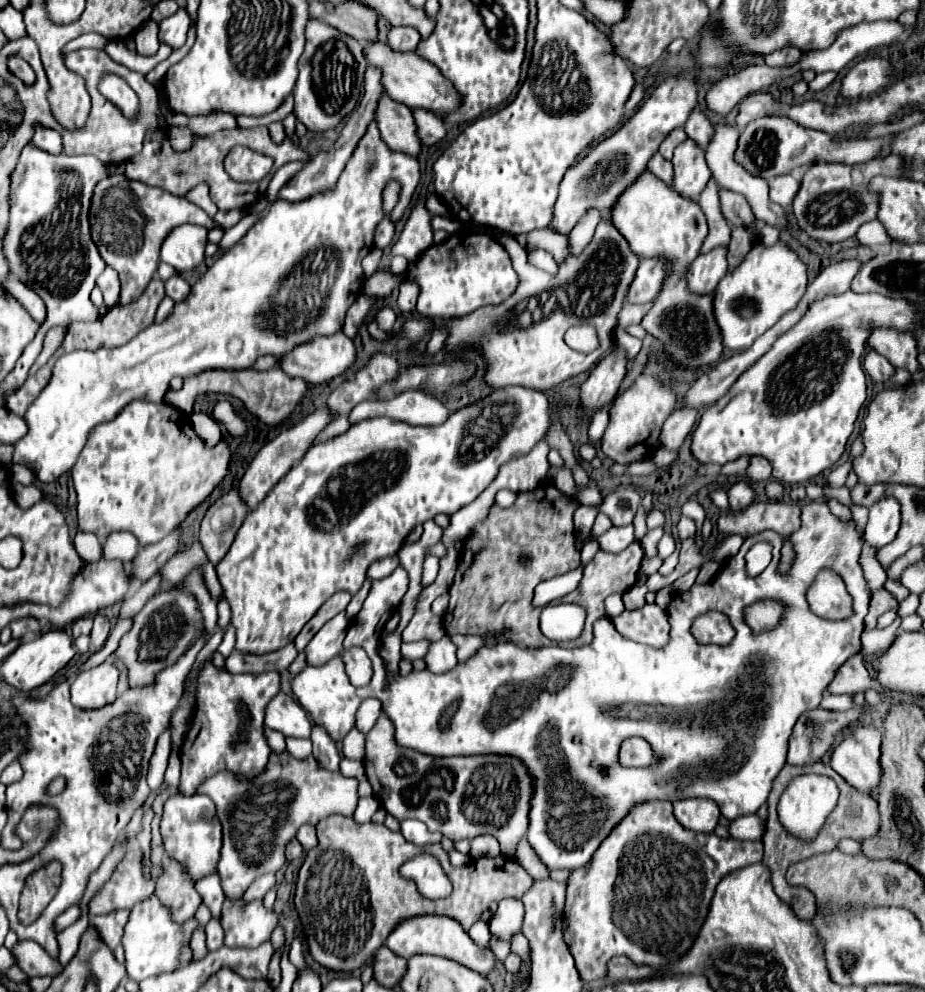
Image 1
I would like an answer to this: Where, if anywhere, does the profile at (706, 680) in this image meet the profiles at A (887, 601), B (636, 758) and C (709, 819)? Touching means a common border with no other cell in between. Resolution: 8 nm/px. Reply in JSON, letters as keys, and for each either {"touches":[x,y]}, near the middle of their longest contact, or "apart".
{"A":{"touches":[867,610]},"B":{"touches":[636,766]},"C":{"touches":[702,797]}}

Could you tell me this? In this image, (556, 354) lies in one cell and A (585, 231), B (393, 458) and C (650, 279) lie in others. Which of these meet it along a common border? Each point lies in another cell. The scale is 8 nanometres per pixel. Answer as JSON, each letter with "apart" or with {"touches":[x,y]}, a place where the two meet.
{"A":{"touches":[588,244]},"B":{"touches":[521,386]},"C":{"touches":[630,281]}}

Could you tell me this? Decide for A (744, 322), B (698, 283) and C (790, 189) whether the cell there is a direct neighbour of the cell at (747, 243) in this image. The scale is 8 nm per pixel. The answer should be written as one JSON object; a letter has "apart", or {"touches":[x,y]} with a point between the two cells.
{"A":{"touches":[744,258]},"B":{"touches":[726,259]},"C":"apart"}

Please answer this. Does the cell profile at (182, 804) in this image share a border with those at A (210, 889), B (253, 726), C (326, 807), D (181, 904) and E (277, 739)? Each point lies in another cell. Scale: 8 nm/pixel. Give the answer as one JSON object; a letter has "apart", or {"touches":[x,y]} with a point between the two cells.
{"A":{"touches":[205,875]},"B":{"touches":[185,794]},"C":{"touches":[218,821]},"D":{"touches":[185,866]},"E":"apart"}

